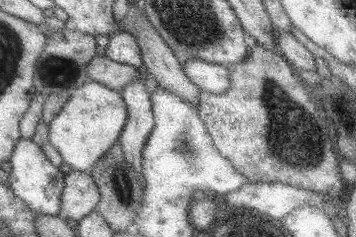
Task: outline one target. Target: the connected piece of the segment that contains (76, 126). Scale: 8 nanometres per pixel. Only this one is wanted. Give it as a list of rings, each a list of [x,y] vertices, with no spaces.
[[[88,80],[71,91],[62,110],[49,122],[49,142],[60,153],[63,164],[68,164],[73,171],[89,173],[98,159],[119,140],[128,117],[125,100],[118,91]]]

